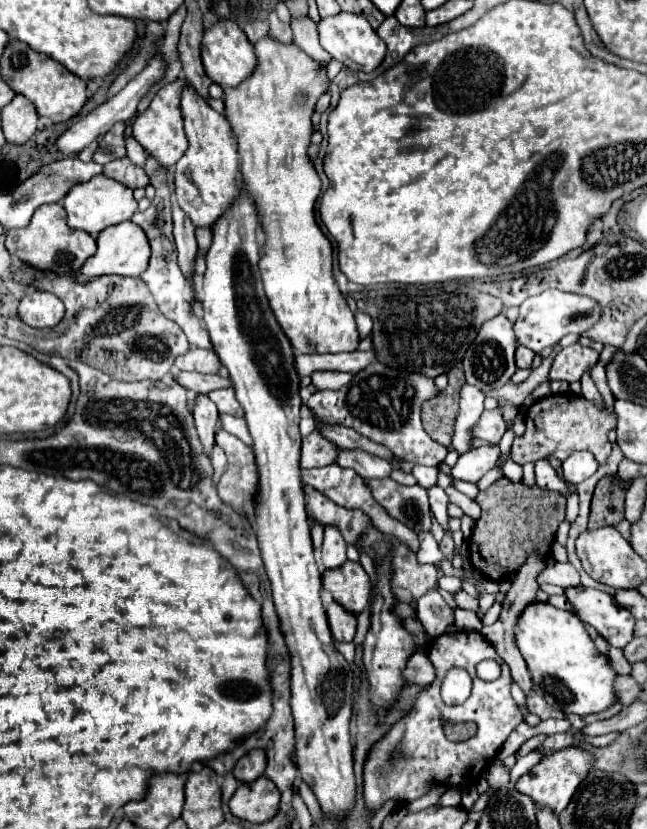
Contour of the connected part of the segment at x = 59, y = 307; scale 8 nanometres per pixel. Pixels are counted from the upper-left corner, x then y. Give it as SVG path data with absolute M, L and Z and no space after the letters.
M30 292L20 300L18 316L32 328L52 328L64 318L64 304L50 292Z

